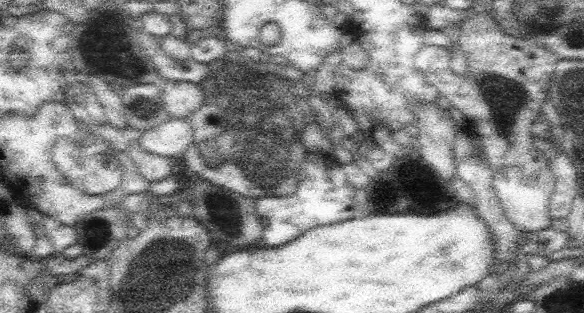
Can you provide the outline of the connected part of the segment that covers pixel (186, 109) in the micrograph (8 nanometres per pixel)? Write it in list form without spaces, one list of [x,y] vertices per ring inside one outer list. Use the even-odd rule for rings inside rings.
[[[165,79],[160,84],[163,91],[163,105],[171,118],[190,117],[195,110],[203,106],[205,93],[197,83]]]

